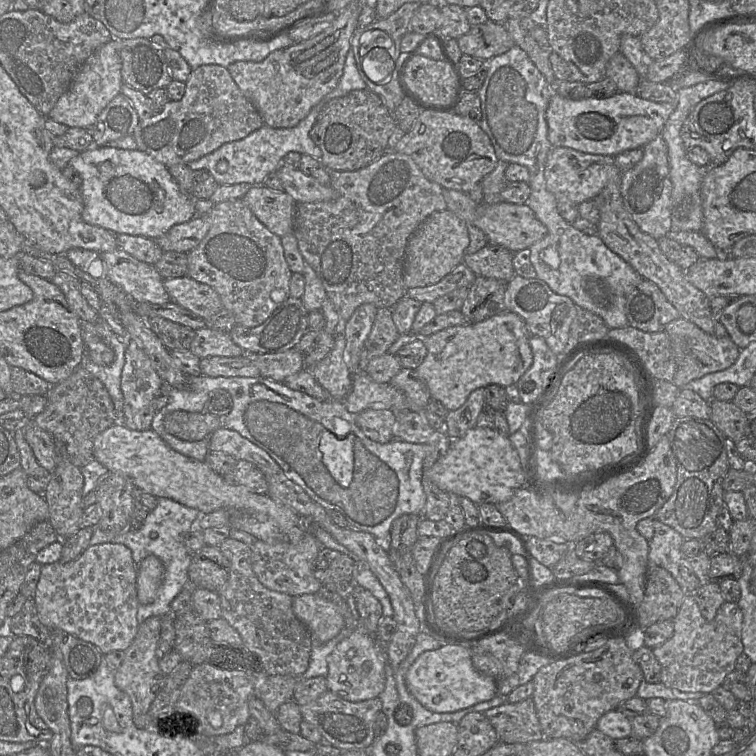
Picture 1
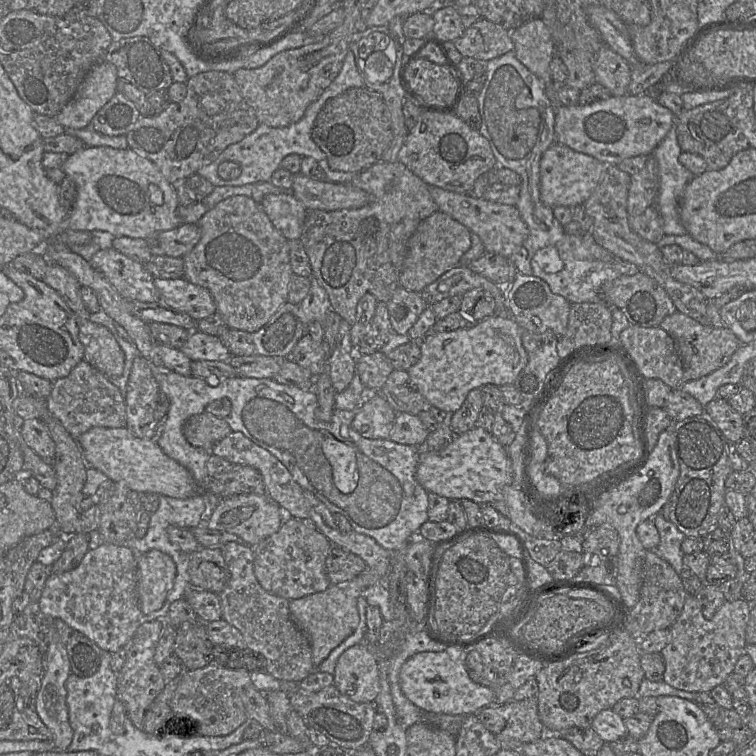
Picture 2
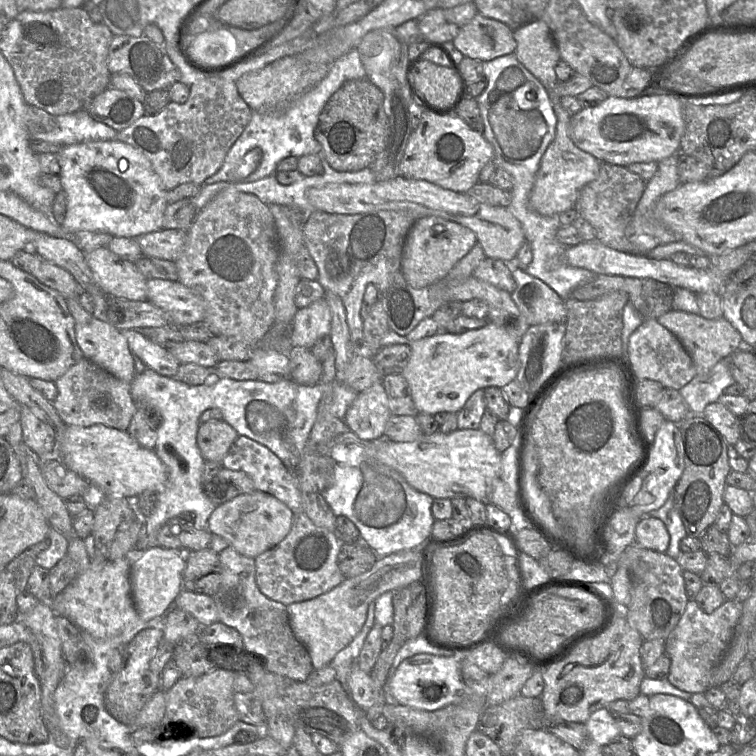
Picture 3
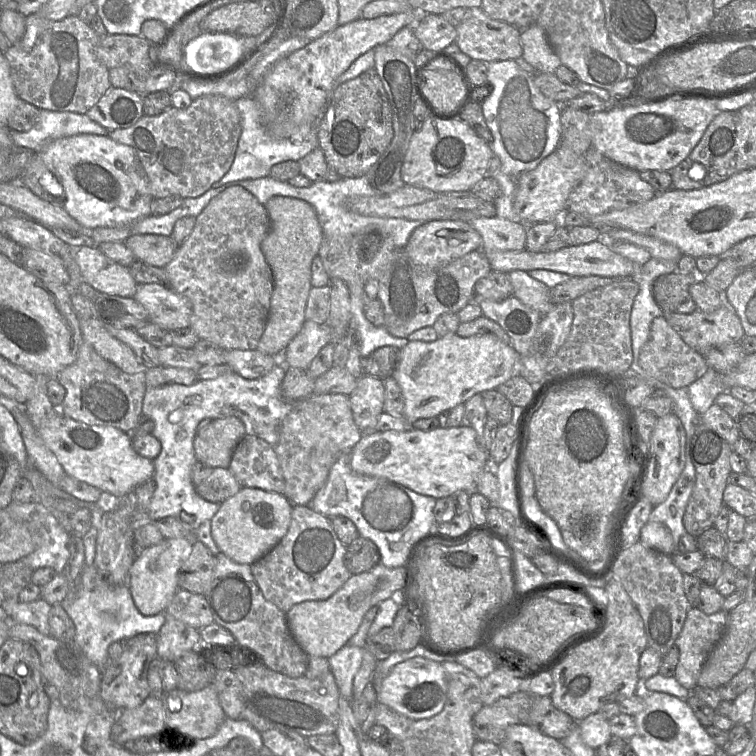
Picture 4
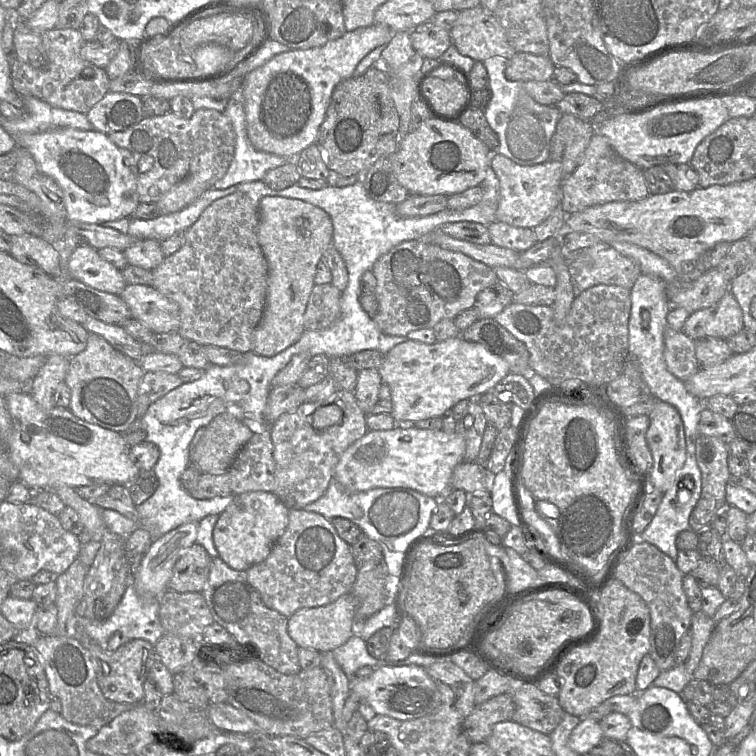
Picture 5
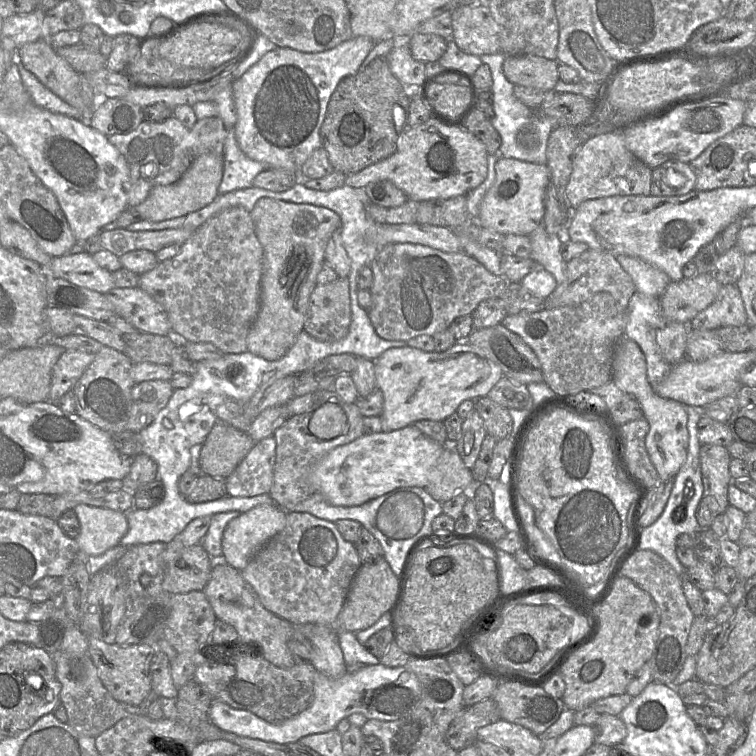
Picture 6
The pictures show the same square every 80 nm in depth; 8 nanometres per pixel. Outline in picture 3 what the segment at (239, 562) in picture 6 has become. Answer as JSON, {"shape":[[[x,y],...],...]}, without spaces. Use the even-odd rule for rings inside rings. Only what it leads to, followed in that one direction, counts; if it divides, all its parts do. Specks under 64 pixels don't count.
{"shape":[[[254,490],[217,505],[208,519],[207,530],[223,537],[241,555],[254,559],[285,538],[290,531],[292,517],[290,508],[276,497]]]}

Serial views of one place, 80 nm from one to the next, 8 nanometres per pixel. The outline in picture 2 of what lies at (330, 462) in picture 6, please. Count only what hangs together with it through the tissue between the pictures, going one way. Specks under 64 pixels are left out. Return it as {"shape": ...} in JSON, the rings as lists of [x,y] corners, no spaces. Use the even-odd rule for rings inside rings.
{"shape":[[[474,427],[455,436],[444,449],[436,452],[420,452],[416,470],[418,483],[427,491],[451,500],[469,499],[479,505],[490,505],[504,486],[512,485],[512,465],[506,447],[499,444],[490,432]]]}

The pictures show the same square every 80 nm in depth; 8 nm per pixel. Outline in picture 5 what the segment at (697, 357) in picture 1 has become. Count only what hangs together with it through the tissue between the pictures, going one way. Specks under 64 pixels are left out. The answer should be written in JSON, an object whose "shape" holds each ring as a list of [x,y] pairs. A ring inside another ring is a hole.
{"shape":[[[728,291],[715,305],[691,313],[682,331],[693,340],[706,337],[728,339],[743,327],[740,305]]]}

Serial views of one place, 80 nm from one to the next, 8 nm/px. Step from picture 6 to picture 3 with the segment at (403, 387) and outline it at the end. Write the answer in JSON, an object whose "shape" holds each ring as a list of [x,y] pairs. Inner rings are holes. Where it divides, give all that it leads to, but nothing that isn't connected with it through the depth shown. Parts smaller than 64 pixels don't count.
{"shape":[[[493,322],[461,334],[438,332],[433,336],[409,343],[409,346],[410,357],[401,375],[409,385],[417,411],[432,416],[439,412],[457,413],[475,391],[487,387],[502,388],[515,380],[519,370],[519,341]]]}

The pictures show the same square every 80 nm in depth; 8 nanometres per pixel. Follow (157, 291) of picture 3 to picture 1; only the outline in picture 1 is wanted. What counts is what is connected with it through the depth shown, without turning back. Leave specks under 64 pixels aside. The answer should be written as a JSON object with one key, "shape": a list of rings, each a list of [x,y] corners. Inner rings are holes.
{"shape":[[[188,275],[163,279],[163,285],[171,301],[203,319],[209,319],[223,309],[220,297],[213,288]]]}

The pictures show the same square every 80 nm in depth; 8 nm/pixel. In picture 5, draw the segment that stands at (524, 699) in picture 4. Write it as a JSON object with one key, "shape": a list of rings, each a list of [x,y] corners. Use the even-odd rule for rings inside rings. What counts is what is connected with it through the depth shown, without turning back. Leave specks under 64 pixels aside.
{"shape":[[[511,693],[494,696],[477,704],[462,723],[463,733],[470,743],[486,742],[496,723],[512,720],[515,703]]]}

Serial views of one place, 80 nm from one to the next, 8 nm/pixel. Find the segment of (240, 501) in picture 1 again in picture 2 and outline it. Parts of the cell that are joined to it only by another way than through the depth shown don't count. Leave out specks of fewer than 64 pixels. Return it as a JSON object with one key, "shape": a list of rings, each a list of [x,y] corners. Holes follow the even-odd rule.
{"shape":[[[94,427],[82,434],[77,441],[87,467],[101,471],[109,480],[136,493],[186,499],[201,491],[191,473],[168,457],[153,439],[138,438],[126,427]]]}

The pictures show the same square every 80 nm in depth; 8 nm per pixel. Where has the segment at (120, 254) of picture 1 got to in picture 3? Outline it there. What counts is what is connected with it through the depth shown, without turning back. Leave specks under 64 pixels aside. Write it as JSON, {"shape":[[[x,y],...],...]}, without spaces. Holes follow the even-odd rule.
{"shape":[[[107,246],[84,253],[101,291],[121,299],[147,301],[147,279],[132,262],[111,252]]]}

